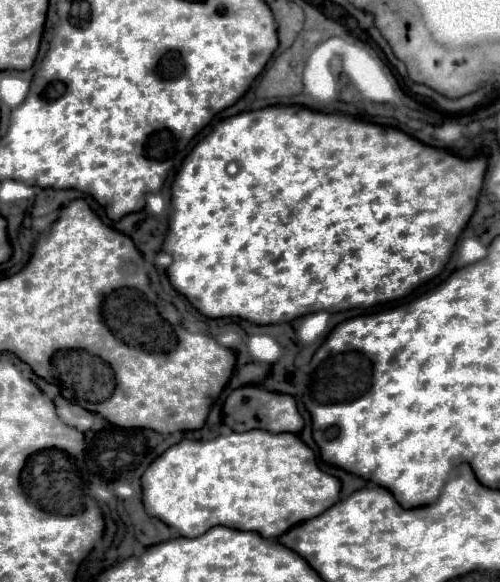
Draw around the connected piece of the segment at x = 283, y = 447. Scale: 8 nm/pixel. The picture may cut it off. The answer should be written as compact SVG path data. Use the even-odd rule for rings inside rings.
M264 429L220 435L210 441L182 439L146 467L140 483L146 513L176 529L182 537L198 537L214 525L224 525L238 531L254 531L264 539L278 539L292 525L324 513L340 499L340 481L318 469L316 457L306 443L294 433L268 433Z

